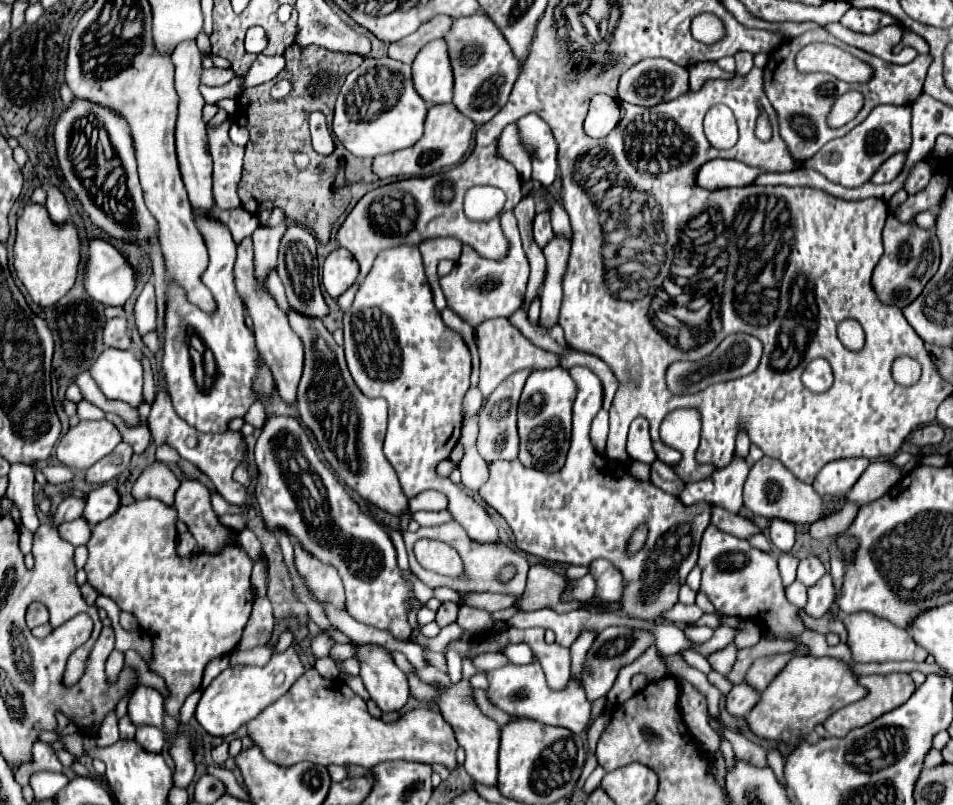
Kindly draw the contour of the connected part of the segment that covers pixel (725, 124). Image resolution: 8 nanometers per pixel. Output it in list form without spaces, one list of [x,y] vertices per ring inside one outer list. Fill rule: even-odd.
[[[713,106],[705,114],[705,136],[715,148],[733,148],[737,142],[735,116],[727,106]]]

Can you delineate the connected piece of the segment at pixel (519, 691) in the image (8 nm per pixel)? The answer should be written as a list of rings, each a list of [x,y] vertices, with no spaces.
[[[535,660],[529,666],[515,666],[509,664],[505,668],[493,670],[487,674],[491,688],[489,688],[489,700],[495,702],[497,708],[515,714],[515,716],[525,716],[531,720],[539,720],[543,724],[551,724],[551,726],[563,726],[575,734],[581,734],[587,726],[587,718],[591,714],[591,708],[587,706],[585,700],[585,692],[579,688],[579,684],[575,684],[575,680],[571,682],[571,688],[563,690],[563,692],[553,692],[543,676],[543,670],[539,666],[539,662]]]

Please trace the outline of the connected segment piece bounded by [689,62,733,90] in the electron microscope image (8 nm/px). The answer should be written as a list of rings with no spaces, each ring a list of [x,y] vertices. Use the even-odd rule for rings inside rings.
[[[703,62],[697,66],[689,68],[691,74],[691,90],[701,90],[701,86],[705,84],[705,80],[719,80],[719,78],[733,78],[733,74],[723,72],[717,64],[713,62]]]

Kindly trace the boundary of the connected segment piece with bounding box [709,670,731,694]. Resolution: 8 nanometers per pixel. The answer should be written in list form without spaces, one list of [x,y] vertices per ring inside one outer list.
[[[711,670],[711,672],[709,672],[709,682],[711,682],[715,688],[719,688],[719,690],[721,690],[721,694],[727,694],[727,692],[731,690],[729,680],[727,680],[725,676],[721,676],[719,672],[715,672],[715,670]]]

